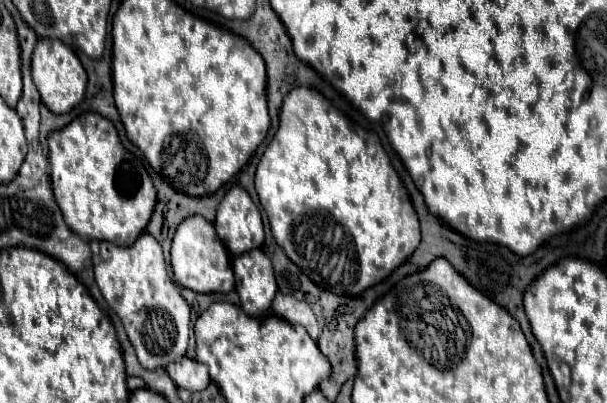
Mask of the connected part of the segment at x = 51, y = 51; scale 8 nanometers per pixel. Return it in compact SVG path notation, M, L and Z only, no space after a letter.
M38 39L38 45L32 55L32 79L44 105L52 113L66 113L84 99L86 91L86 71L76 57L74 49L56 39Z

